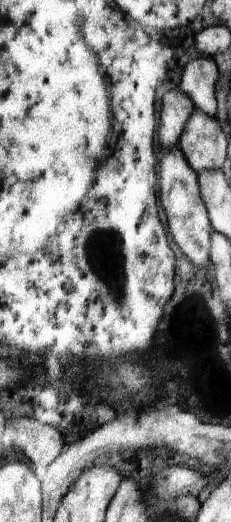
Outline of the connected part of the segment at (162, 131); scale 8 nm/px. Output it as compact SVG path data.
M178 86L175 89L165 91L162 95L160 124L158 124L156 140L158 140L158 147L174 149L178 146L177 142L182 134L184 124L196 106Z

